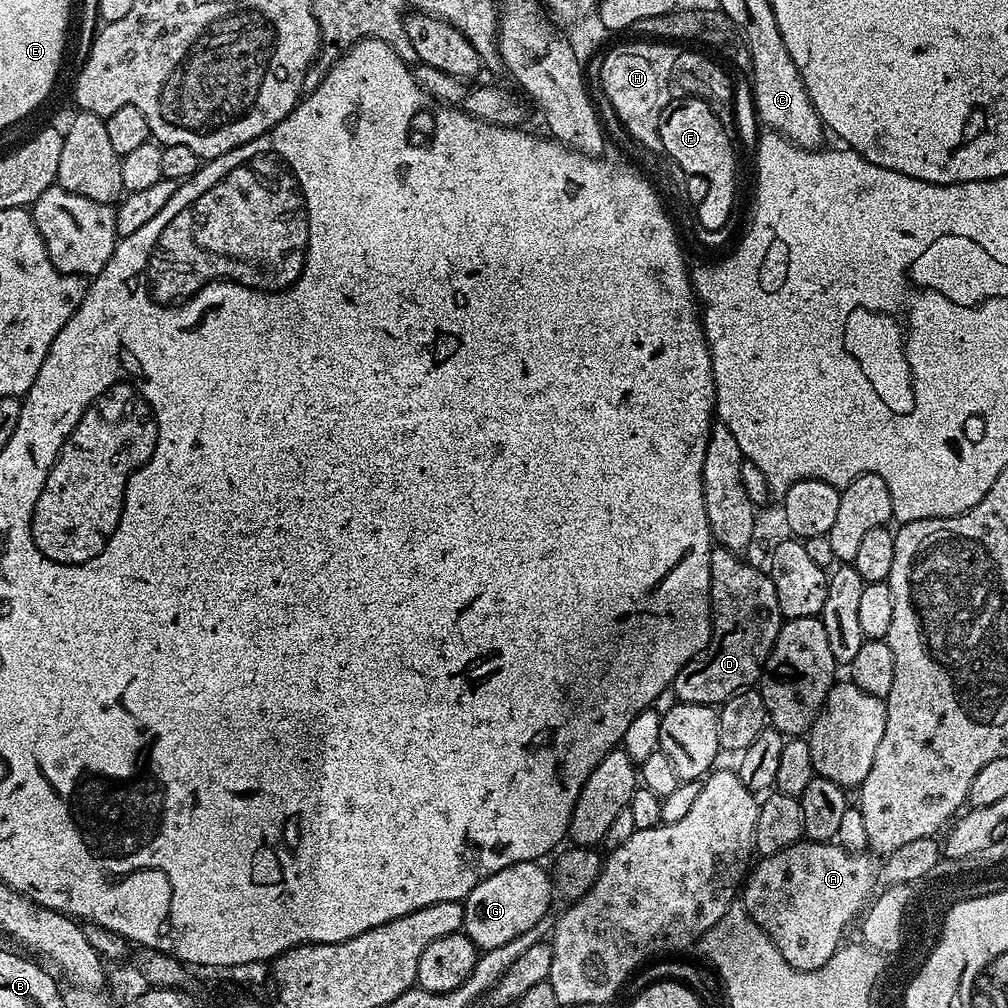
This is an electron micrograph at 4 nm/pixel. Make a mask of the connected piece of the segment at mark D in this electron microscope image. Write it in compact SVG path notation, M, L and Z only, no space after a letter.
M713 547L710 558L710 619L712 622L712 637L707 646L695 656L674 678L671 691L676 692L675 699L681 704L710 704L719 706L730 699L735 692L742 692L751 688L760 679L772 652L774 642L780 633L782 617L778 606L778 594L774 590L774 582L767 571L759 572L752 564L747 564L744 558L729 548Z

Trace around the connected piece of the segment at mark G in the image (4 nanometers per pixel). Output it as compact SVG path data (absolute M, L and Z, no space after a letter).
M531 860L518 862L514 866L506 866L506 870L498 870L490 874L462 902L464 906L464 935L474 942L477 950L502 946L510 942L510 938L518 938L525 930L530 930L539 920L549 915L548 907L554 901L554 880L544 869L543 863Z

